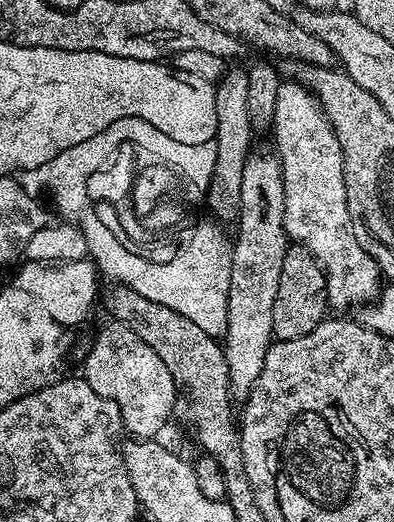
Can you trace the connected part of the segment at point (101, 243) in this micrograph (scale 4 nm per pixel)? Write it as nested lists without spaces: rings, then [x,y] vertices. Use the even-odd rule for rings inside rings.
[[[123,117],[110,123],[110,127],[106,127],[106,131],[94,135],[94,139],[86,139],[86,143],[78,143],[78,147],[70,147],[66,151],[62,151],[54,159],[50,159],[50,163],[46,163],[42,167],[27,170],[23,174],[22,184],[33,195],[49,193],[53,203],[60,208],[60,217],[79,226],[85,235],[91,256],[94,258],[99,272],[105,278],[106,276],[113,277],[111,279],[113,282],[129,285],[131,289],[138,291],[138,295],[146,295],[146,299],[160,303],[162,307],[170,307],[174,311],[178,311],[178,315],[186,315],[186,319],[190,319],[190,323],[198,323],[198,327],[202,327],[202,331],[206,331],[206,335],[220,339],[223,338],[228,327],[228,290],[224,287],[208,289],[208,281],[216,281],[219,277],[221,280],[222,277],[221,270],[219,273],[215,265],[215,261],[220,257],[220,248],[224,245],[222,238],[204,237],[200,227],[190,227],[190,239],[192,239],[190,249],[182,249],[182,255],[178,255],[178,259],[174,259],[174,263],[170,267],[168,265],[156,267],[156,265],[146,265],[144,261],[132,261],[130,257],[133,257],[138,249],[130,249],[130,247],[138,247],[138,245],[122,245],[126,239],[126,231],[132,228],[128,218],[126,218],[126,211],[134,211],[130,197],[128,197],[128,191],[130,191],[134,179],[140,175],[140,171],[148,169],[148,167],[160,167],[161,171],[168,169],[184,171],[184,175],[190,179],[192,199],[200,199],[207,194],[208,186],[212,183],[215,163],[216,147],[212,141],[207,141],[201,145],[174,143],[174,139],[170,139],[170,135],[162,135],[162,131],[158,131],[158,127],[150,127],[150,123],[137,117]],[[94,201],[100,201],[102,207],[112,209],[112,215],[110,215],[112,229],[108,233],[94,219],[94,217],[98,217],[92,209]]]

